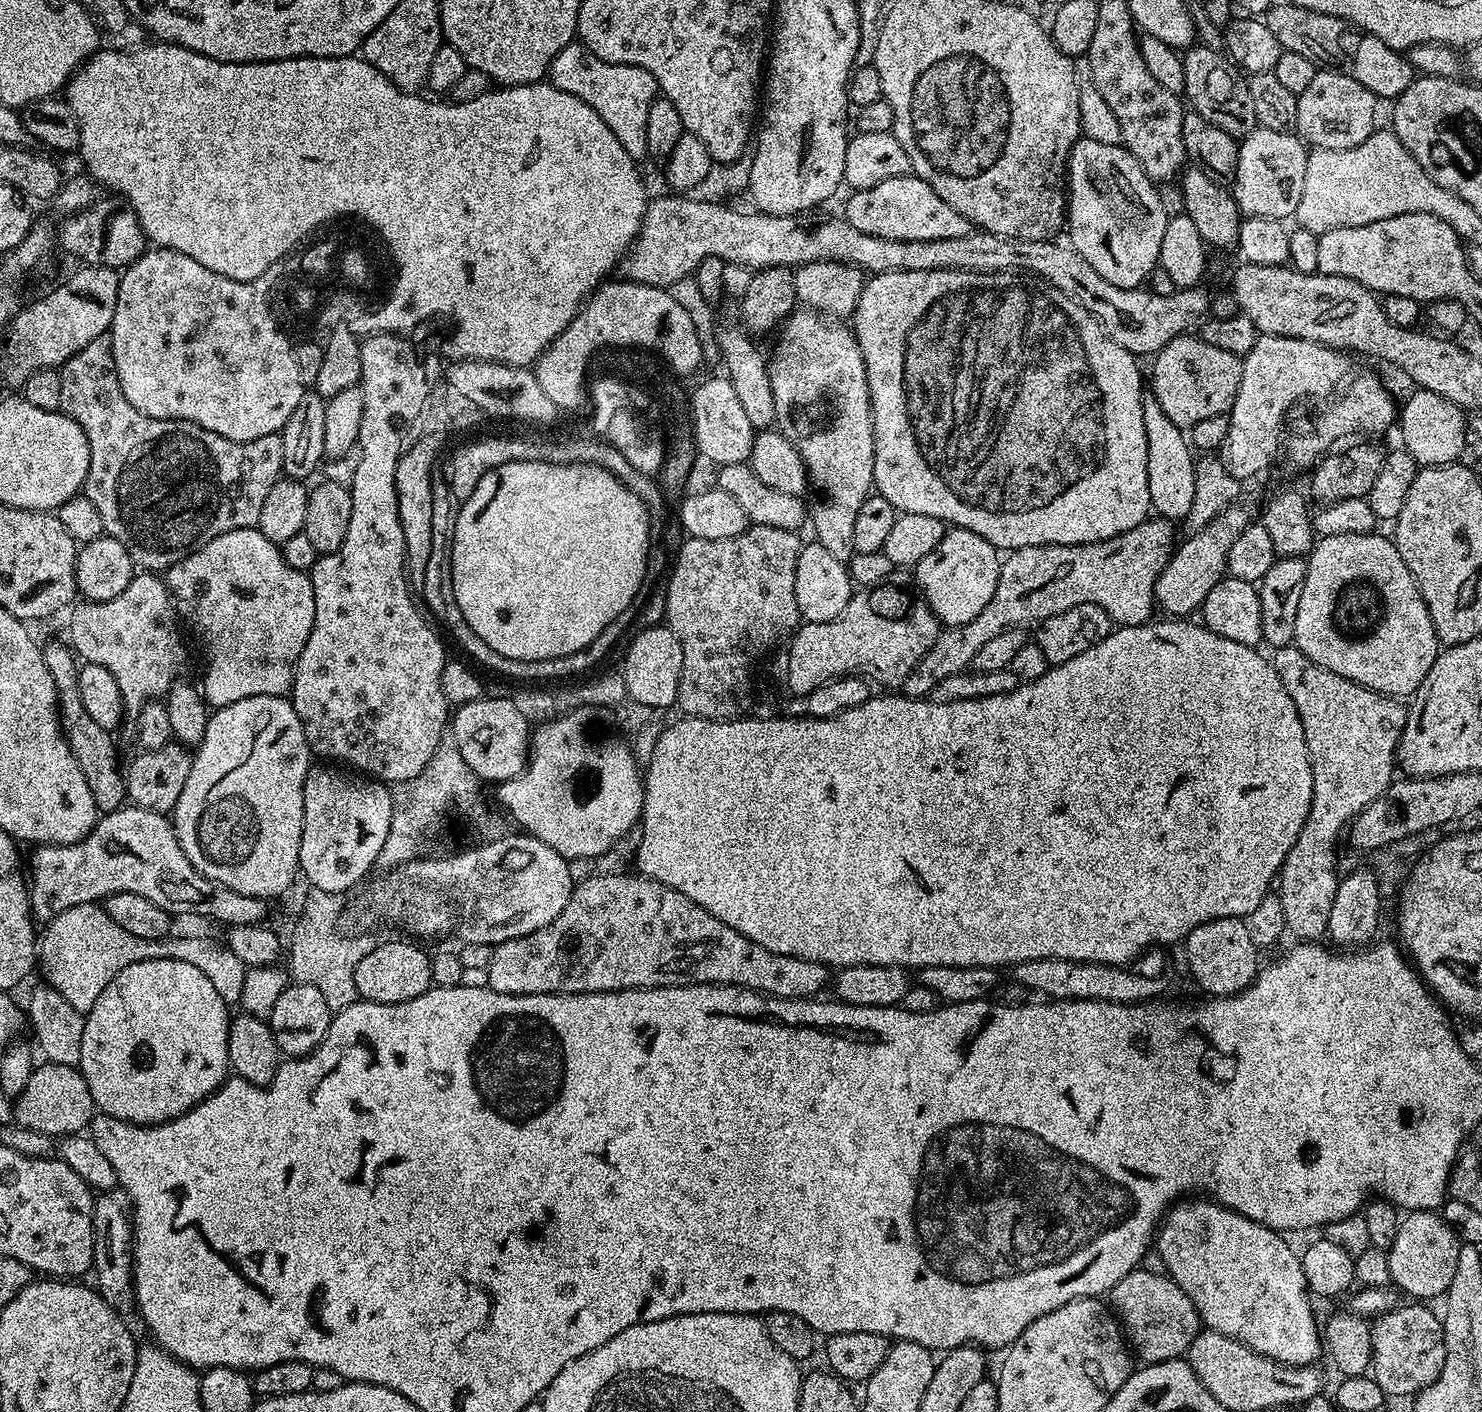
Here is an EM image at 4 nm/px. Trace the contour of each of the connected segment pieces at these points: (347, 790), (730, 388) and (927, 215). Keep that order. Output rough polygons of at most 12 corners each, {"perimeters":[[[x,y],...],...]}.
{"perimeters":[[[304,779],[300,872],[344,894],[390,832],[391,787]],[[723,375],[693,390],[699,455],[717,466],[751,457],[752,423]],[[915,174],[851,193],[843,219],[886,240],[970,225]]]}

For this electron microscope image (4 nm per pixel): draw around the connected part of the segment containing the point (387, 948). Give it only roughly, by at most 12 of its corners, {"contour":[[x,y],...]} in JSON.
{"contour":[[385,939],[354,968],[359,999],[410,1002],[433,987],[431,955]]}

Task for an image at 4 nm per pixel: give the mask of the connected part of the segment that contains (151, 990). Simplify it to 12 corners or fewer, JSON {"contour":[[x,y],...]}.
{"contour":[[134,962],[84,1017],[92,1103],[163,1124],[230,1072],[229,1005]]}

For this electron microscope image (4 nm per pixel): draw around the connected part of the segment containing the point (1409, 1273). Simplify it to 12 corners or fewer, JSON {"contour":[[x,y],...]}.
{"contour":[[1409,1212],[1387,1249],[1408,1298],[1443,1297],[1461,1243],[1443,1215]]}

